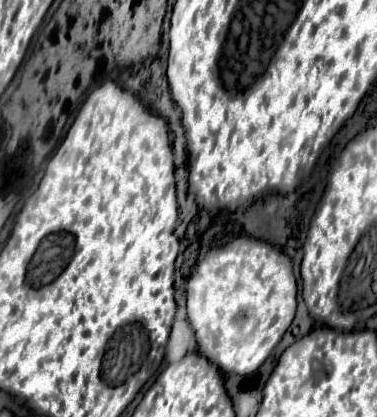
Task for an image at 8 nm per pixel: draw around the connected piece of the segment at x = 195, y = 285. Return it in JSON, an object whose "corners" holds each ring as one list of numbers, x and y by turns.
{"corners":[[238,238,218,250,210,250,206,258,196,264,196,272,192,272,188,280,186,296,188,320,196,332,198,352,212,360,224,374,246,376,256,372,282,340,296,314,296,280,290,258,272,244,252,238]]}

